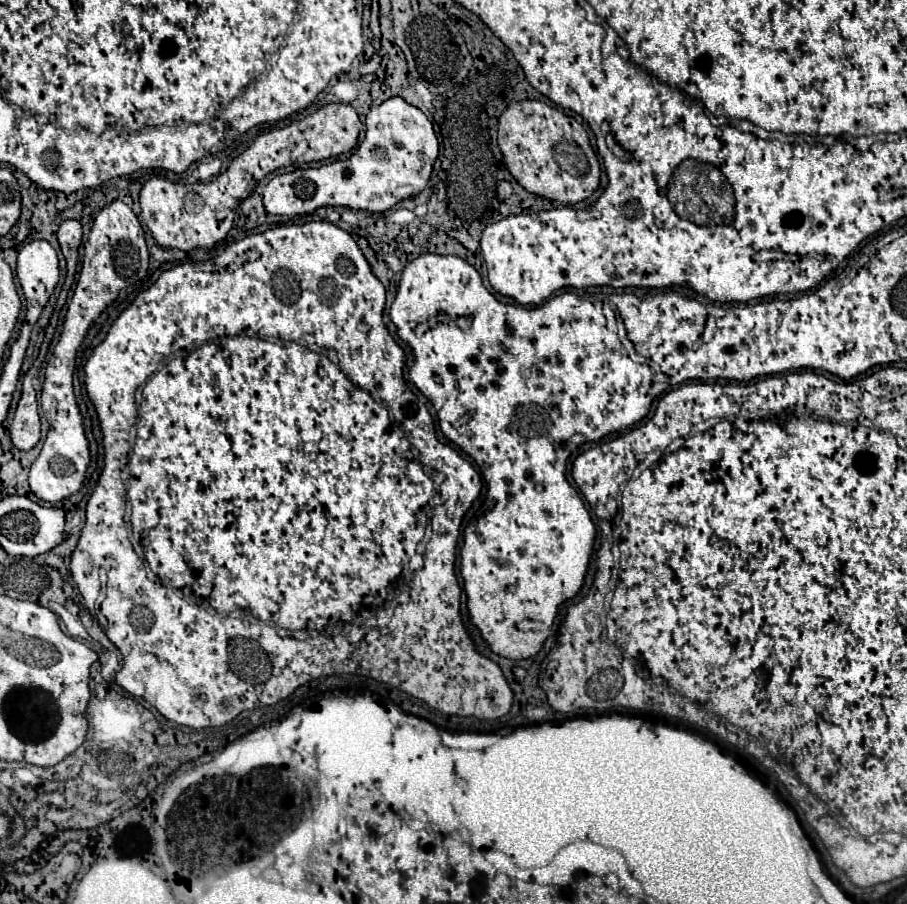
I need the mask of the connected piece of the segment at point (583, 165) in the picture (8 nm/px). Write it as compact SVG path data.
M517 101L499 119L499 147L515 181L535 195L561 203L579 203L599 187L599 161L589 145L589 135L579 121L543 101Z

